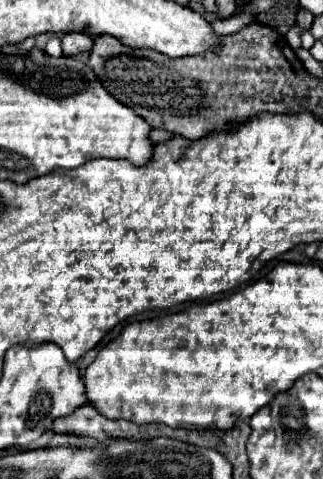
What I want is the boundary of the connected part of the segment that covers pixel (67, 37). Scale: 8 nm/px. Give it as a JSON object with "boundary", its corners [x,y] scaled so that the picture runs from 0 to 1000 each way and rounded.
{"boundary":[[[211,67],[192,75],[192,109],[204,117],[266,117],[291,96],[291,79],[254,67]]]}

